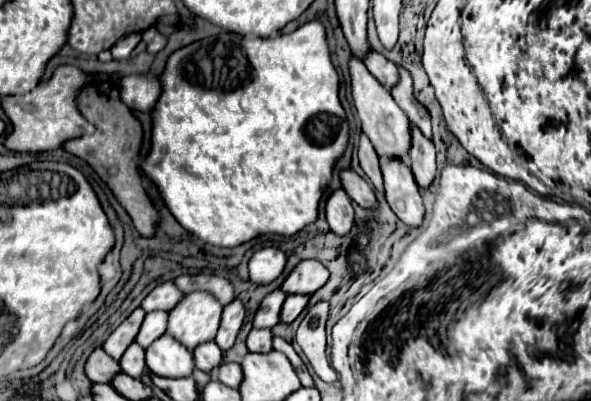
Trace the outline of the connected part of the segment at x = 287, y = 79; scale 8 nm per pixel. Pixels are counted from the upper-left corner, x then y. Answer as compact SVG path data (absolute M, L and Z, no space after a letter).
M319 20L299 26L293 34L279 34L275 38L255 38L227 32L215 40L195 42L171 54L171 58L167 60L165 74L161 76L161 82L163 82L163 94L153 110L153 148L147 160L143 162L143 170L153 178L161 198L165 200L171 214L181 222L185 230L189 230L203 242L223 248L235 248L261 234L293 236L295 232L303 230L305 226L317 220L321 196L325 188L331 184L329 180L337 160L345 154L351 130L345 108L339 102L339 74L331 62L327 32Z

